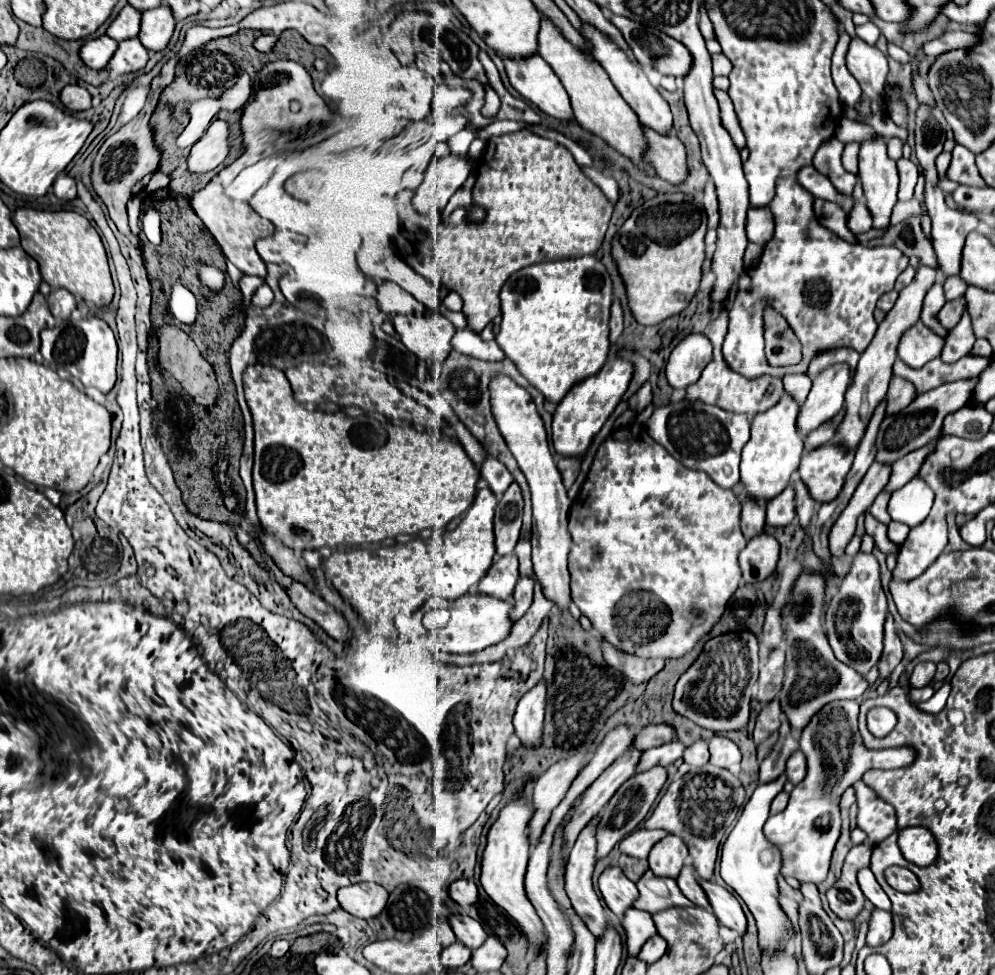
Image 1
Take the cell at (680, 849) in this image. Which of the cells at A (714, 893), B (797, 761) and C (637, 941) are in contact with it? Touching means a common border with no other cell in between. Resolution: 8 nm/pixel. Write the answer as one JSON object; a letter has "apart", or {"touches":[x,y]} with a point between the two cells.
{"A":"apart","B":"apart","C":"apart"}

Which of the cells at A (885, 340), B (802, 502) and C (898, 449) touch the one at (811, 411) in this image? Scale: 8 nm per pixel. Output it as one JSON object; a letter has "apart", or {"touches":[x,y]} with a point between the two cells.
{"A":{"touches":[845,391]},"B":"apart","C":"apart"}

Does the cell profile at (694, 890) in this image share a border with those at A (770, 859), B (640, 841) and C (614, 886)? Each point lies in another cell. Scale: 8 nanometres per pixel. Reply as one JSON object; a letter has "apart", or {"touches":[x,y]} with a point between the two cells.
{"A":"apart","B":"apart","C":"apart"}

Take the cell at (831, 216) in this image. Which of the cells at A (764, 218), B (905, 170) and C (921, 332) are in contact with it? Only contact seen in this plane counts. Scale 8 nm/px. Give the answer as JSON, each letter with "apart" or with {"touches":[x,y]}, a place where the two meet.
{"A":"apart","B":"apart","C":"apart"}

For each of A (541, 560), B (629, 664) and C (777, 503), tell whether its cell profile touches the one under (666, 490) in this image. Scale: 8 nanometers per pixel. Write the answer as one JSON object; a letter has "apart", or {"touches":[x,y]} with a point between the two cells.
{"A":{"touches":[569,551]},"B":{"touches":[631,654]},"C":"apart"}

